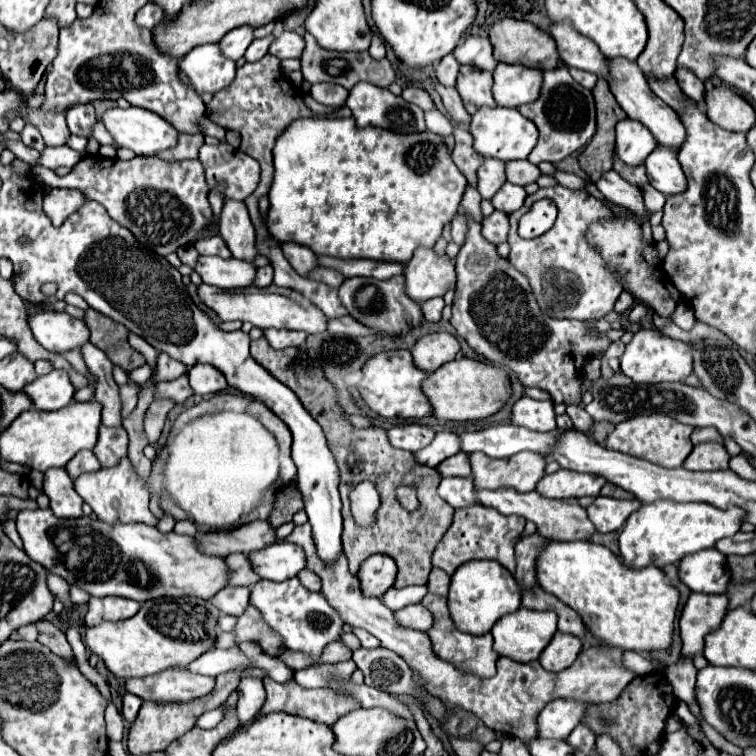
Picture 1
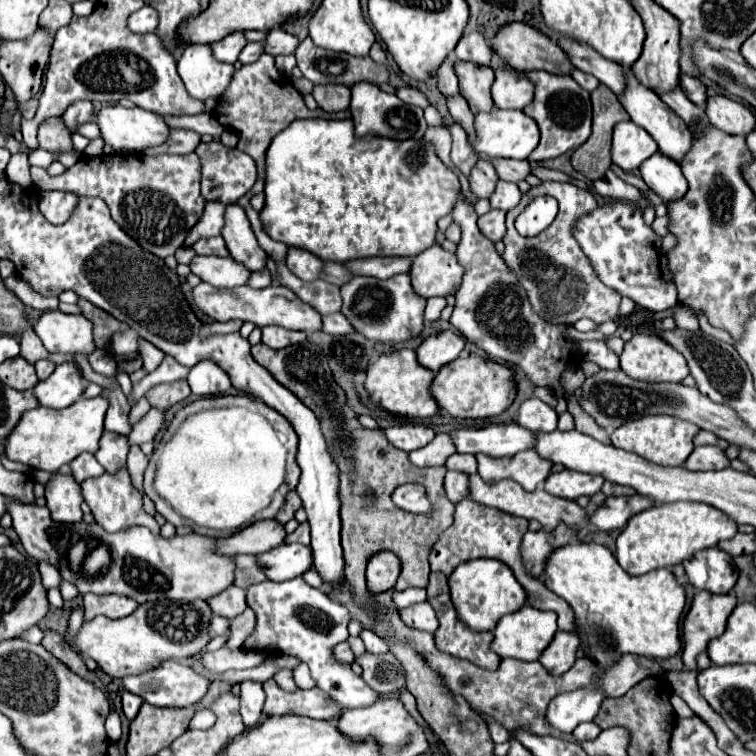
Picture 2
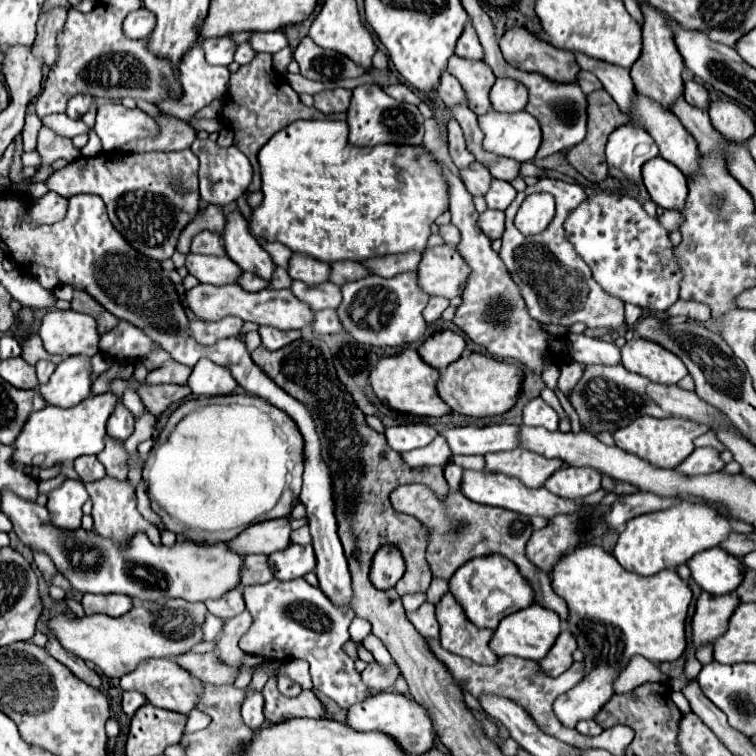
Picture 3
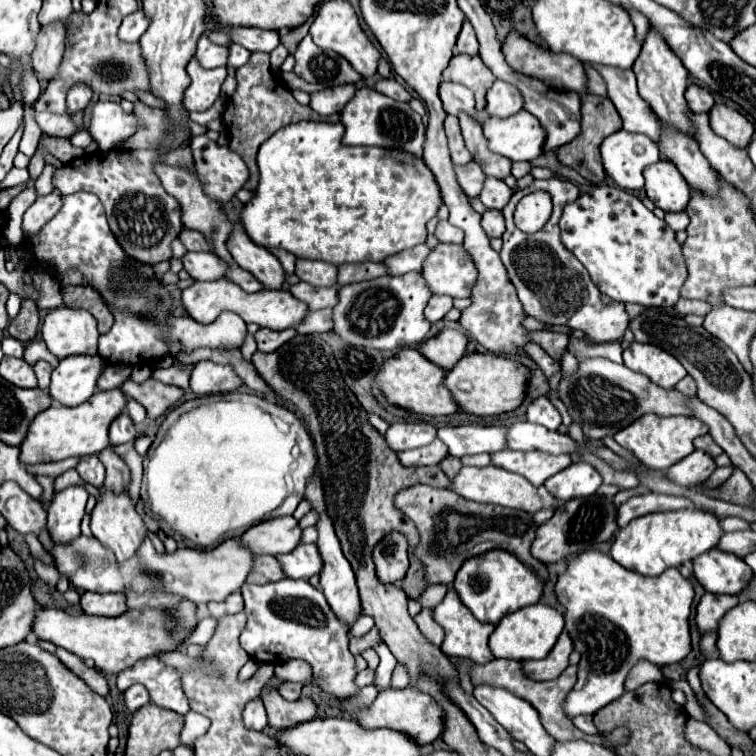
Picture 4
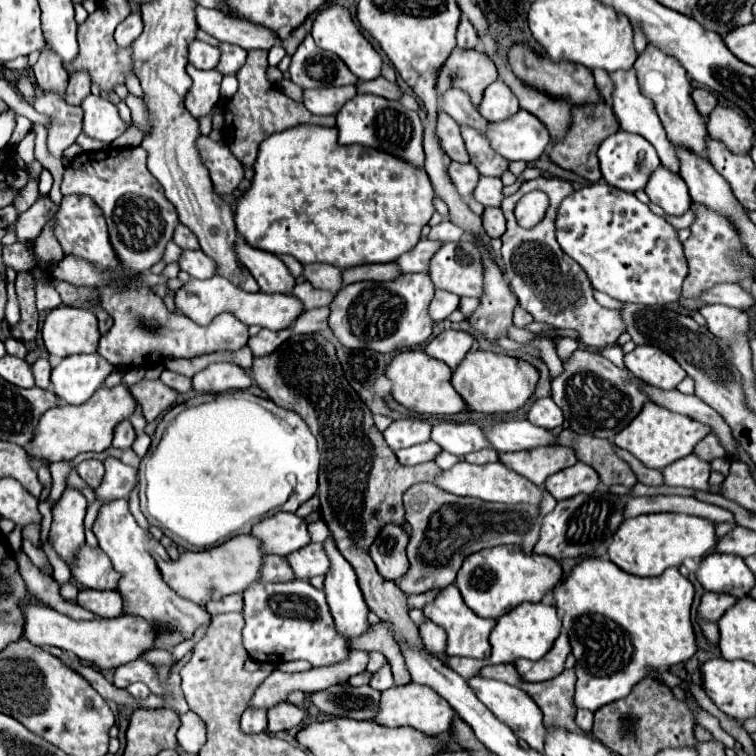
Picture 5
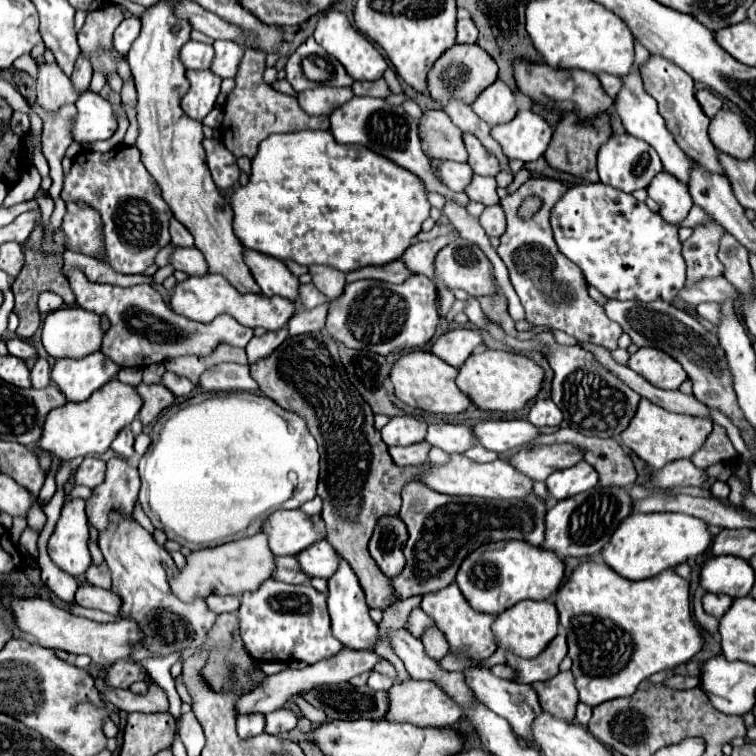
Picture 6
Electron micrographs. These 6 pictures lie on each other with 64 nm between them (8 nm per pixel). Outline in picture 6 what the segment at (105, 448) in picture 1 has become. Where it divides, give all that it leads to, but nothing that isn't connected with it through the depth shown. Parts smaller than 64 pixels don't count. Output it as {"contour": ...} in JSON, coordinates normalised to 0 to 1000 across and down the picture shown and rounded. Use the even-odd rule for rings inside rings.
{"contour":[[[148,606],[140,611],[140,616],[143,616],[140,635],[132,643],[127,643],[122,648],[122,656],[114,661],[116,685],[124,693],[124,698],[130,698],[130,701],[138,701],[143,696],[143,677],[151,672],[156,672],[164,680],[175,680],[175,672],[177,672],[177,664],[183,661],[183,648],[185,648],[185,632],[183,632],[180,616],[169,614],[161,606]]]}

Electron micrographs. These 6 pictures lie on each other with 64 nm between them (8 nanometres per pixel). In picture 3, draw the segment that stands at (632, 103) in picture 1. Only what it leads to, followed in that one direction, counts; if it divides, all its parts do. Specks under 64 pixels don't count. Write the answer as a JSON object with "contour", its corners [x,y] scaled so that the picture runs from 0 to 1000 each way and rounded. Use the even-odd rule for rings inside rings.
{"contour":[[[841,122],[841,153],[847,153],[847,164],[852,164],[854,175],[870,190],[876,209],[894,217],[907,233],[923,225],[926,201],[921,185],[910,180],[907,169],[886,146],[878,148],[868,132],[857,132],[857,127],[844,127]]]}

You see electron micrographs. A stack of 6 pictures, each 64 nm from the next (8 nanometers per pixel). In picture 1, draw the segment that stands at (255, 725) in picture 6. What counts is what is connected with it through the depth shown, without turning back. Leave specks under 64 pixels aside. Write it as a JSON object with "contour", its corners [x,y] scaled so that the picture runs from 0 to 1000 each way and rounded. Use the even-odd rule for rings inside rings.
{"contour":[[[325,894],[325,897],[317,899],[312,944],[315,944],[315,952],[317,952],[320,960],[331,958],[341,947],[341,942],[349,931],[349,923],[352,923],[352,915],[349,915],[349,907],[347,907],[347,897]]]}

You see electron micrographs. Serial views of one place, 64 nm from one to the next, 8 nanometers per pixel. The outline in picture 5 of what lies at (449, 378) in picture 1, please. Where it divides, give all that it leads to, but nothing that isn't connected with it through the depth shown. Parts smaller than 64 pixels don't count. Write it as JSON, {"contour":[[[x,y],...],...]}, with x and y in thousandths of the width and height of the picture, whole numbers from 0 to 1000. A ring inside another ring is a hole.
{"contour":[[[638,463],[619,466],[619,471],[598,492],[595,500],[595,508],[611,524],[619,542],[638,548],[667,548],[690,540],[693,532],[704,524],[709,505],[712,505],[712,489],[696,476]]]}

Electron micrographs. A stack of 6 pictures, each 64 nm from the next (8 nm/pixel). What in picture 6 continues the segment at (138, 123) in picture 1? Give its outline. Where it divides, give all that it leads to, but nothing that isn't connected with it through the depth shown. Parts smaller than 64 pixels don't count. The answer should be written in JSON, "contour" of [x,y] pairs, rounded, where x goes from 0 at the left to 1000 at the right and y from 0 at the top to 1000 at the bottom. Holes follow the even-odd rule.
{"contour":[[[111,122],[101,132],[103,153],[98,156],[98,185],[111,190],[111,188],[127,188],[127,185],[143,185],[153,169],[153,153],[148,146],[148,138],[138,132],[132,124],[124,122]]]}

